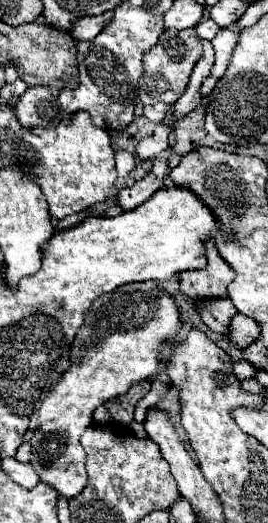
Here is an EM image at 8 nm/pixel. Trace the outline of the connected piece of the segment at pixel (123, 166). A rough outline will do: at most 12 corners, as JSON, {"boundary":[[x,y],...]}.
{"boundary":[[116,151],[117,179],[114,186],[124,188],[124,181],[136,167],[134,155]]}

